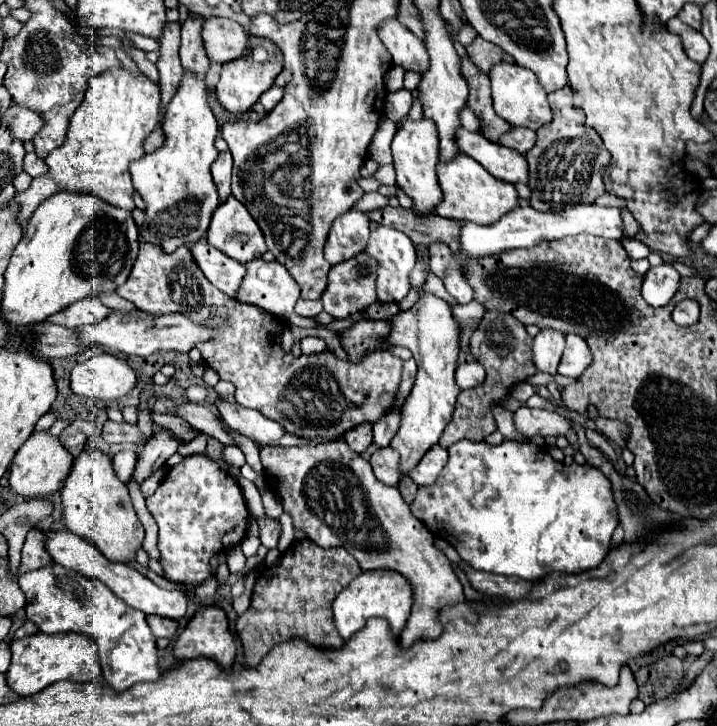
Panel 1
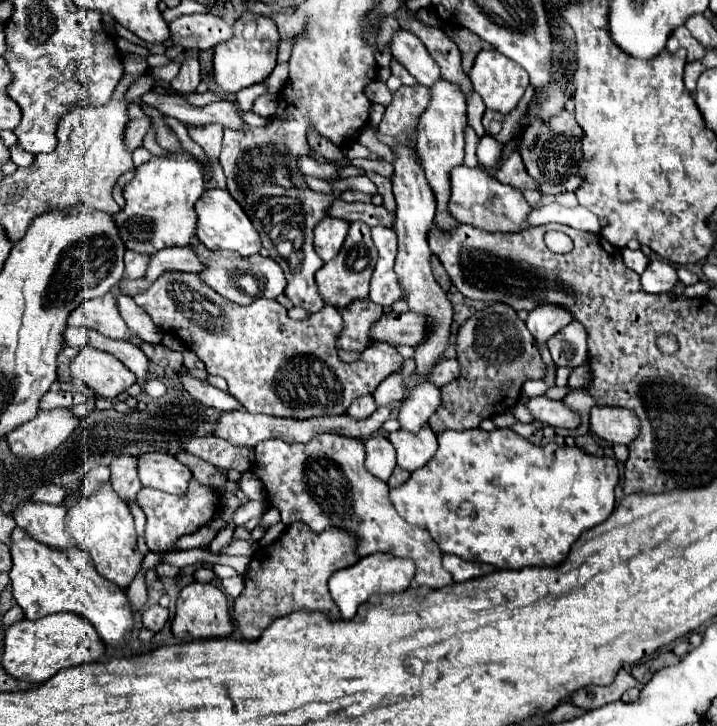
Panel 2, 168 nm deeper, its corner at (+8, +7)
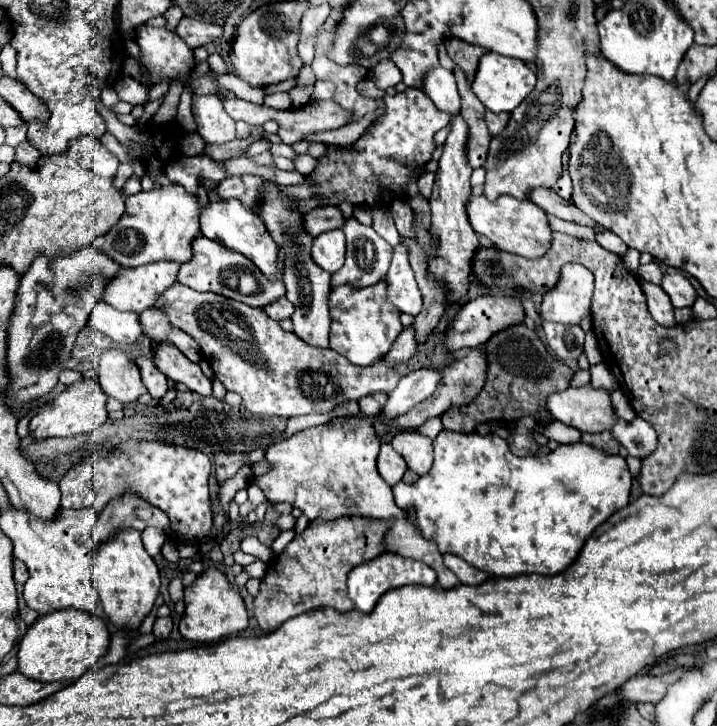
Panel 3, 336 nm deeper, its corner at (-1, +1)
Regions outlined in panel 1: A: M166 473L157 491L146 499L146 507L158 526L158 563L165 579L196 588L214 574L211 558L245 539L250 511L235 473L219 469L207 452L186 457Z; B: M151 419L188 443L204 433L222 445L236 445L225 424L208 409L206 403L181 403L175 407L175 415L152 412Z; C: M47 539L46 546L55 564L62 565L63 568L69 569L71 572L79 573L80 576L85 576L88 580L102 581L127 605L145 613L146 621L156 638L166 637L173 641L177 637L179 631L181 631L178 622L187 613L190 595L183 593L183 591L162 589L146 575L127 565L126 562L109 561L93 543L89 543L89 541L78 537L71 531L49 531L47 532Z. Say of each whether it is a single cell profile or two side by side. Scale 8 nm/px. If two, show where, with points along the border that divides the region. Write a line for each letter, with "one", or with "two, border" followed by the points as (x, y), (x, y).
A: one
B: two, border (175, 415), (180, 416), (202, 432)
C: two, border (146, 616), (154, 613), (178, 621)

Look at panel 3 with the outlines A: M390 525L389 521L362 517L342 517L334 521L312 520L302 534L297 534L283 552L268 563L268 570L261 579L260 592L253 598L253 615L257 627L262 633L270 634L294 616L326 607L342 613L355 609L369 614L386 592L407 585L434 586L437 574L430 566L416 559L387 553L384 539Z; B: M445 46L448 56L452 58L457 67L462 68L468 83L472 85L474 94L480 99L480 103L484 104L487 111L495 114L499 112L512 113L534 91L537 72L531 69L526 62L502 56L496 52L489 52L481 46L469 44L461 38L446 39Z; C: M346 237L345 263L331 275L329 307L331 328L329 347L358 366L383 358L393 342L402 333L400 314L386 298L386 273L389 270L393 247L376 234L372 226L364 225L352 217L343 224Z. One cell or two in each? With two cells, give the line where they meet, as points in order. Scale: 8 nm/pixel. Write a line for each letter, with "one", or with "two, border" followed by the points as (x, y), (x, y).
A: two, border (386, 553), (383, 552), (369, 561), (360, 563), (346, 576), (346, 592), (355, 608)
B: two, border (488, 51), (477, 63), (471, 83)
C: two, border (384, 279), (382, 278), (375, 284), (360, 289), (346, 284), (331, 289)

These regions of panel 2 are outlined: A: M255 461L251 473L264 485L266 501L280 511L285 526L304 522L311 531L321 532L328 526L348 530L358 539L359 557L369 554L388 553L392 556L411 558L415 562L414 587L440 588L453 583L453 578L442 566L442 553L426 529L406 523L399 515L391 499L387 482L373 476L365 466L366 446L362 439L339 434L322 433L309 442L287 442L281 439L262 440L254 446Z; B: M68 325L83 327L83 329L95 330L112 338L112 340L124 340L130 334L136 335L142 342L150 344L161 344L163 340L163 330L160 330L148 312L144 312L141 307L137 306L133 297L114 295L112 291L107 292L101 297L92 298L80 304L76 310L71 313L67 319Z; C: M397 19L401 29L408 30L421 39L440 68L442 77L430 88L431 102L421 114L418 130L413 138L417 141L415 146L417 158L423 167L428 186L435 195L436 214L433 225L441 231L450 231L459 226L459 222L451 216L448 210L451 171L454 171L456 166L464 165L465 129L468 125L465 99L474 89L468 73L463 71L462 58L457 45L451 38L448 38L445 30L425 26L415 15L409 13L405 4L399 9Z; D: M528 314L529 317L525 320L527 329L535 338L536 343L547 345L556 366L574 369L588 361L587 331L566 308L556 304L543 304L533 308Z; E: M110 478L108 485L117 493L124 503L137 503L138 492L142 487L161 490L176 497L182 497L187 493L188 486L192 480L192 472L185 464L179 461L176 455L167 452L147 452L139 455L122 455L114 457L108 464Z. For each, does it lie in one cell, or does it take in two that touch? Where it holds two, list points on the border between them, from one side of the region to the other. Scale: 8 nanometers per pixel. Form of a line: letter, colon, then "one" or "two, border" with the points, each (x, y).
A: one
B: two, border (116, 295), (118, 311), (129, 332)
C: two, border (441, 77), (455, 84), (465, 97)
D: two, border (573, 318), (569, 323), (566, 323), (552, 334), (546, 340), (546, 343)
E: two, border (138, 455), (135, 461), (135, 468), (138, 480), (142, 486)

